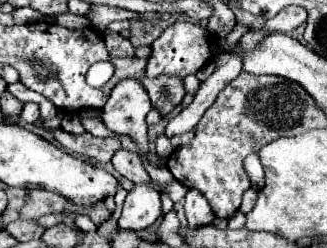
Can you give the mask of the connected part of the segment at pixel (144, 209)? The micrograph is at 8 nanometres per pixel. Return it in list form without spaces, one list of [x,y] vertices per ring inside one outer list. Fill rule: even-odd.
[[[135,185],[127,193],[121,217],[117,221],[119,229],[141,231],[151,227],[161,215],[161,195],[147,185]]]

